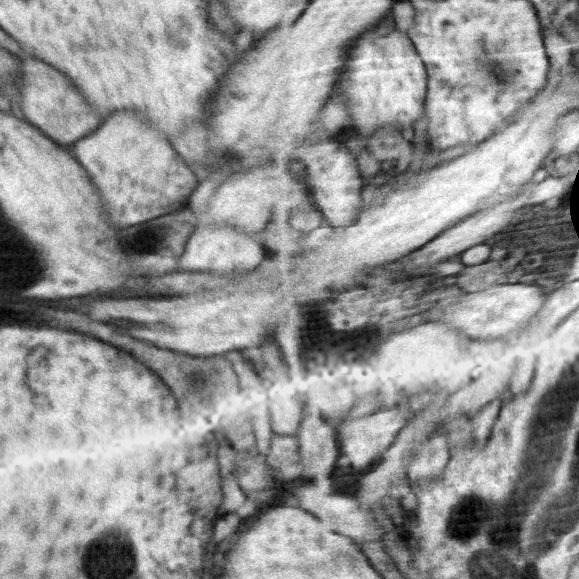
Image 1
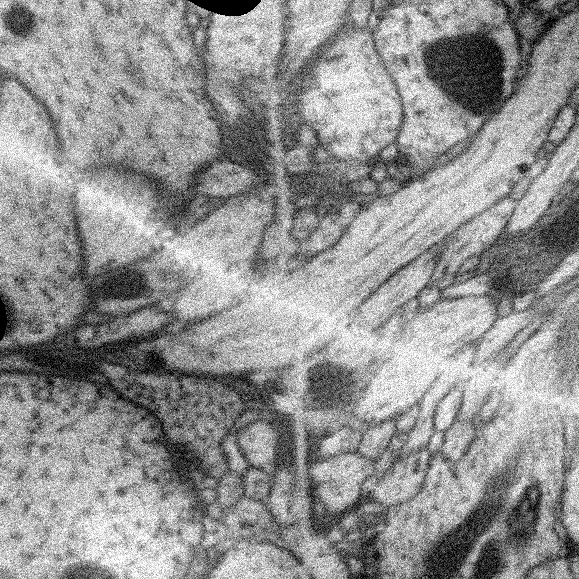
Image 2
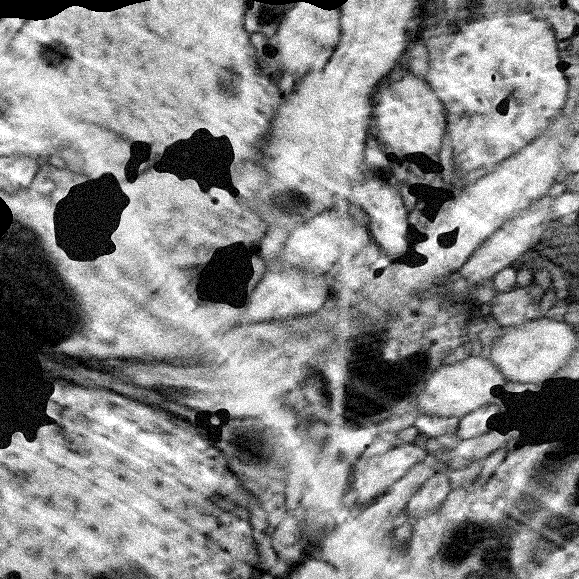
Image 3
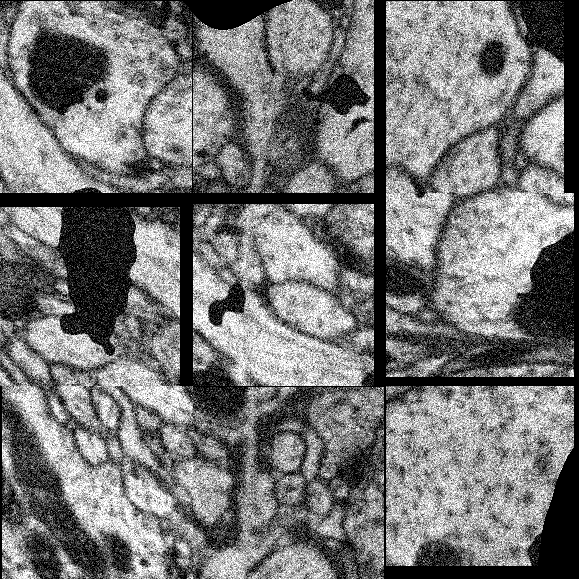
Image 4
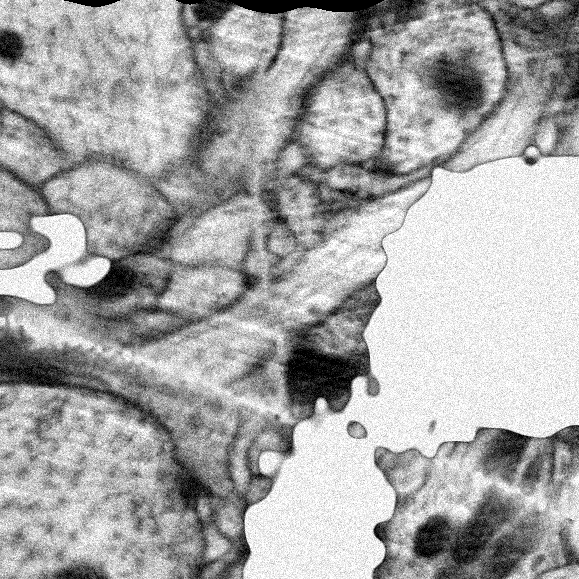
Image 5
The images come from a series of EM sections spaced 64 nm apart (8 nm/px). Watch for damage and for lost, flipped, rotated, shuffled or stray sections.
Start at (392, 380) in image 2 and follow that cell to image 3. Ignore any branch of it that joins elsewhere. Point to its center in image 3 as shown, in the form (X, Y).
(461, 389)

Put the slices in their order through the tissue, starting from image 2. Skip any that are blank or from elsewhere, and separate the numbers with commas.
2, 4, 5, 1, 3

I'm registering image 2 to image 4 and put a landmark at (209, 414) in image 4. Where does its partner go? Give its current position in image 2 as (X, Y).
(342, 412)

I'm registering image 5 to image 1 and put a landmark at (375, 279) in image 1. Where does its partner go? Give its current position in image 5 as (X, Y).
(357, 300)

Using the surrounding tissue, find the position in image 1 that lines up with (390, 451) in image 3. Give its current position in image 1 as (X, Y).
(374, 415)

